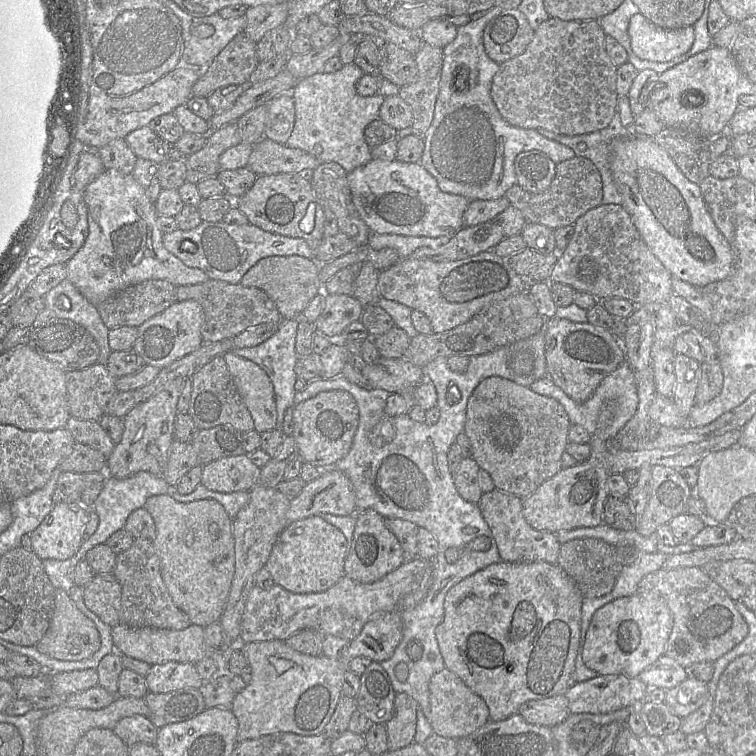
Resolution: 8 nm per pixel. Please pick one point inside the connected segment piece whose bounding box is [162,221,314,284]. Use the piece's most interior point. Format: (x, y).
(223, 251)

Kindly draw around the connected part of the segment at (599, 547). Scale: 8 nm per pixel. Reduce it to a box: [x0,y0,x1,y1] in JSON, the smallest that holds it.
[557,538,624,598]

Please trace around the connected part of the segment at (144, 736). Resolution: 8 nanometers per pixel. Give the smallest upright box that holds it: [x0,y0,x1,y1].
[112,715,158,748]

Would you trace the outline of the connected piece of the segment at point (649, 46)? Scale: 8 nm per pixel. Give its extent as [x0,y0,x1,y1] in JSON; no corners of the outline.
[628,13,694,62]

